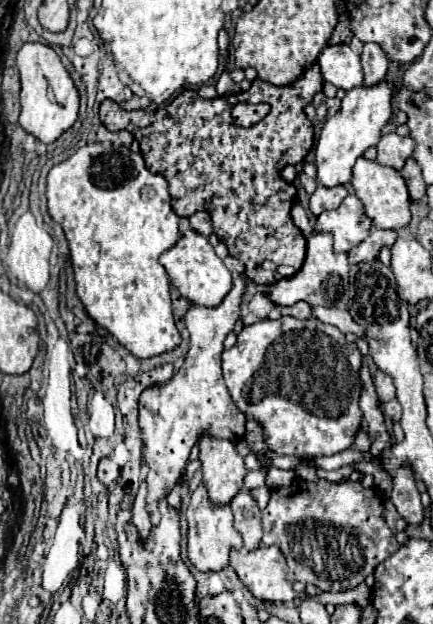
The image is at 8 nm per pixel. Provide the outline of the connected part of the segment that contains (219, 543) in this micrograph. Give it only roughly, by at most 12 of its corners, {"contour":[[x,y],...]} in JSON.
{"contour":[[204,485],[188,507],[188,557],[220,571],[242,547],[230,505],[210,501]]}

